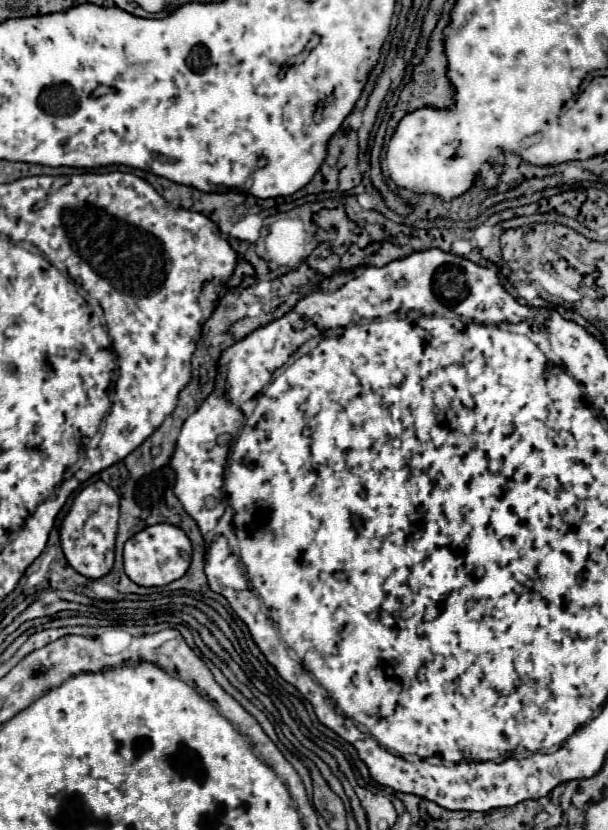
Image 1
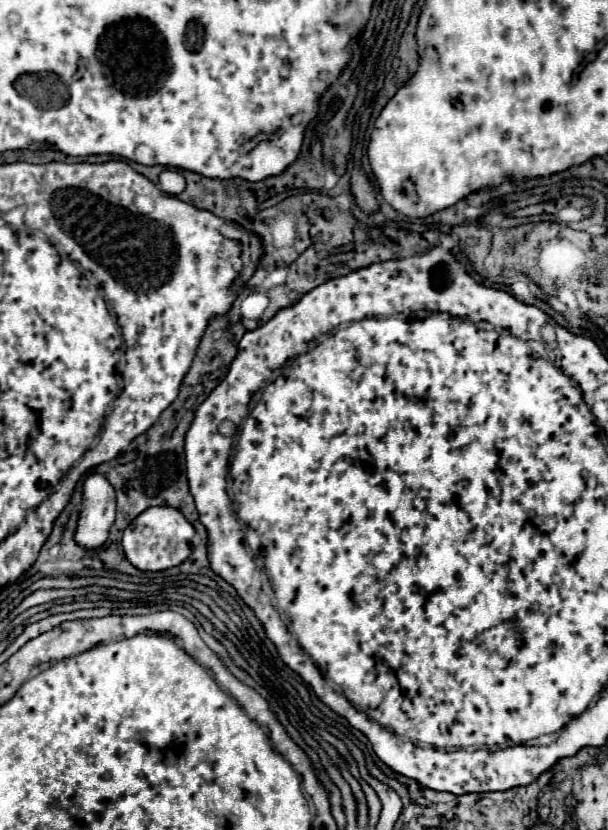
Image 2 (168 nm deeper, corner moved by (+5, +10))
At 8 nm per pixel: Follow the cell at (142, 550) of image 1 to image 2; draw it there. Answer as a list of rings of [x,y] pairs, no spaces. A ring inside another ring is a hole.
[[[154,506],[144,510],[140,516],[136,516],[130,522],[130,526],[124,530],[122,546],[132,566],[140,570],[160,572],[182,564],[192,554],[192,548],[190,548],[192,536],[194,536],[194,526],[184,518],[184,514],[178,508]]]

